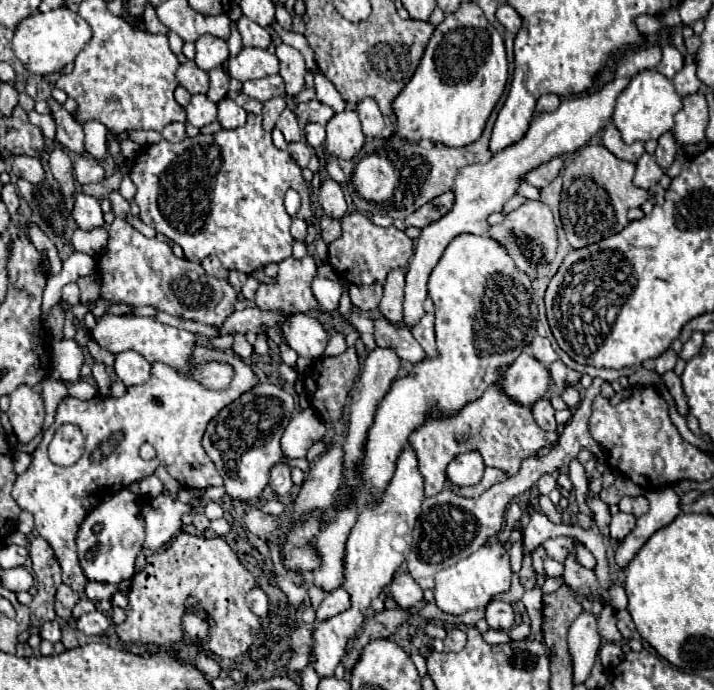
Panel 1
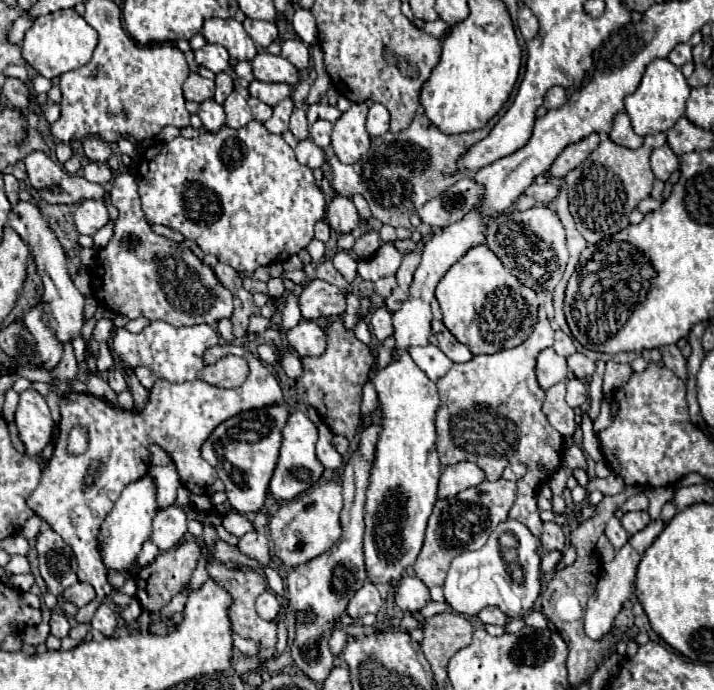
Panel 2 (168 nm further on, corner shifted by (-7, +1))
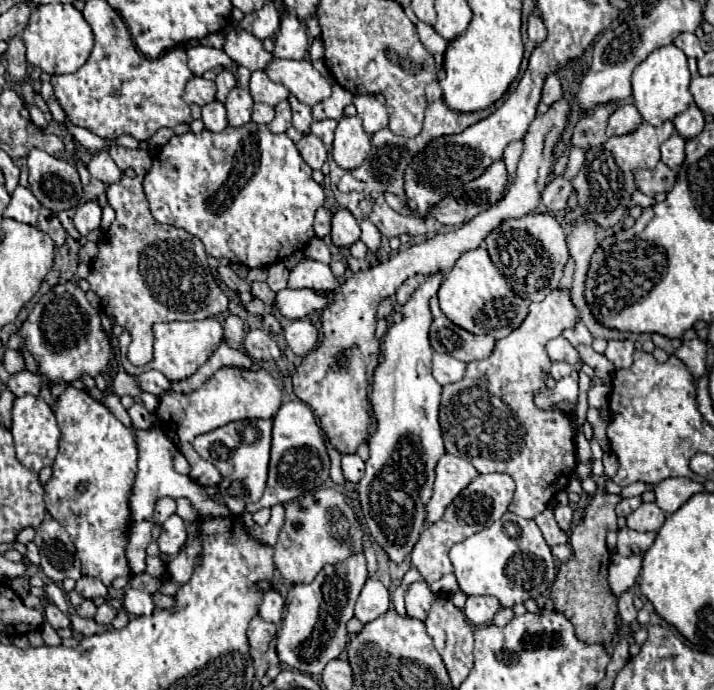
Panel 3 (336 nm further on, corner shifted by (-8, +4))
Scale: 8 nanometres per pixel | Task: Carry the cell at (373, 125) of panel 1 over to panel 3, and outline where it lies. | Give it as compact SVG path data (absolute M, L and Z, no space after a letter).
M357 96L353 100L353 104L357 106L357 114L363 120L363 128L367 134L375 134L383 128L387 128L389 124L389 114L387 108L375 100L375 96Z

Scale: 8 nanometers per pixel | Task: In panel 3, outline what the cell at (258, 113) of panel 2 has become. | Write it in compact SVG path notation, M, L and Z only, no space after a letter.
M261 102L253 104L253 118L251 120L255 124L269 124L273 120L273 116L275 116L275 110L271 106L261 104Z

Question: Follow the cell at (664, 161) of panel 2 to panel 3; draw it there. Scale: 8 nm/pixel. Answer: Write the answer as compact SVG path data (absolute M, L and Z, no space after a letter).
M671 134L667 142L661 144L661 162L671 170L677 170L685 160L685 140L679 134Z

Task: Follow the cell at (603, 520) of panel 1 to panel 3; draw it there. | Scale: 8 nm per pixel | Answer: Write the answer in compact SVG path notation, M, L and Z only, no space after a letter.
M619 528L617 530L617 552L627 556L631 552L645 552L653 540L655 532L635 532L631 528Z

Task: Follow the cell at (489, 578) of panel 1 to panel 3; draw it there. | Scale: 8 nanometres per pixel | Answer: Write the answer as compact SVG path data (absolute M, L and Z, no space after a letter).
M505 512L501 520L493 522L483 532L455 544L449 552L449 558L453 562L455 578L463 594L495 596L505 608L523 604L529 598L539 598L545 590L549 590L557 574L553 554L545 544L537 524L511 512Z

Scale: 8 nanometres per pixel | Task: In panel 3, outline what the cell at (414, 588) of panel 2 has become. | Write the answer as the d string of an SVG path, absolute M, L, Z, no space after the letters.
M425 580L413 582L405 592L405 608L411 618L425 620L425 616L431 608L431 602L433 602L433 592L429 590Z

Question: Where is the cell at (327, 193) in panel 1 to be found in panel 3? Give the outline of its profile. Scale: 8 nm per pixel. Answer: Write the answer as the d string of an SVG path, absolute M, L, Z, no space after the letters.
M339 208L335 214L333 214L333 220L331 220L331 240L335 246L343 248L343 246L351 246L355 240L359 240L359 224L357 224L357 218L345 210L345 208Z

